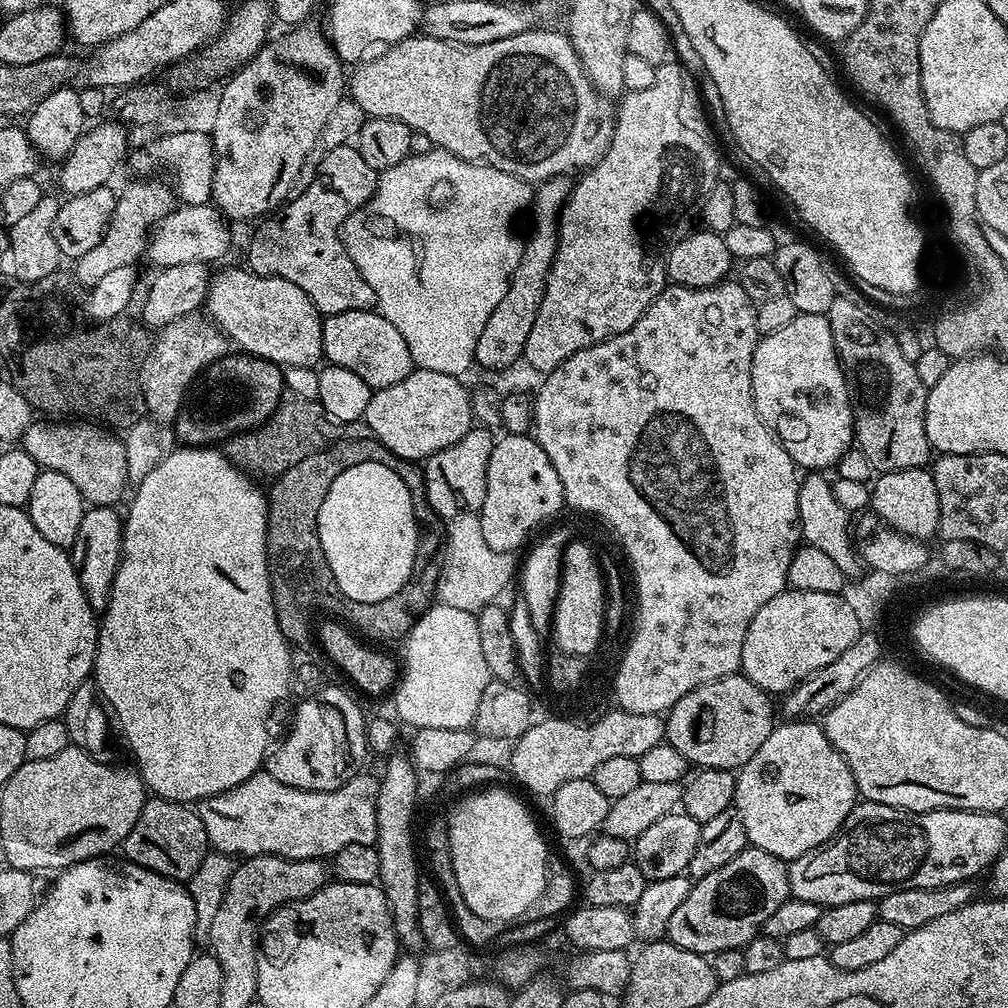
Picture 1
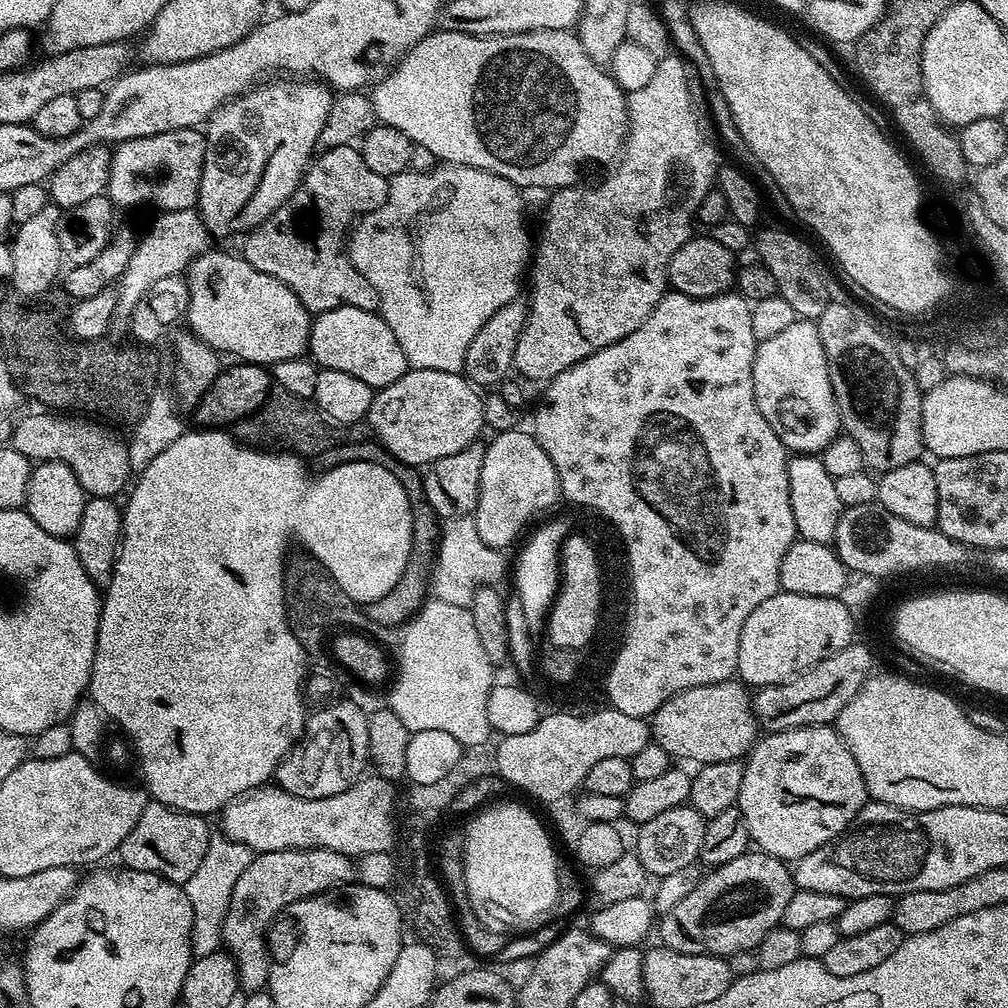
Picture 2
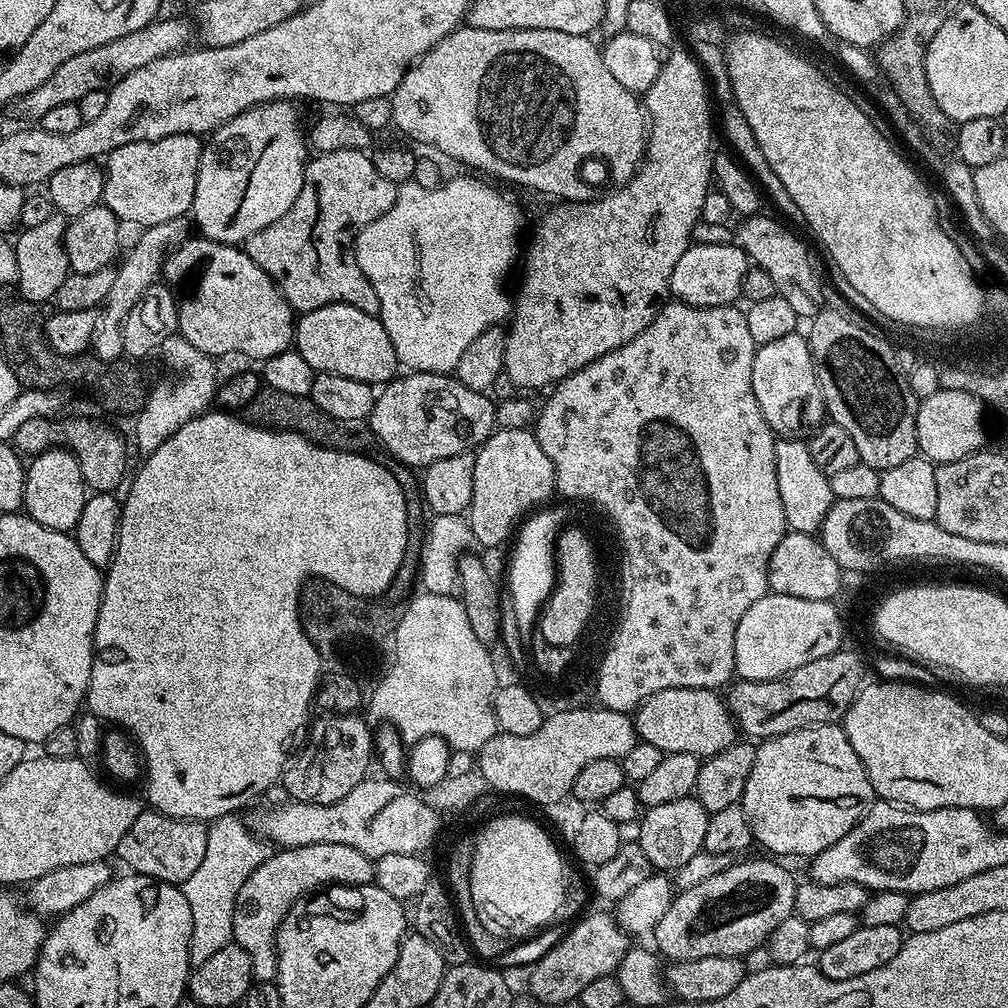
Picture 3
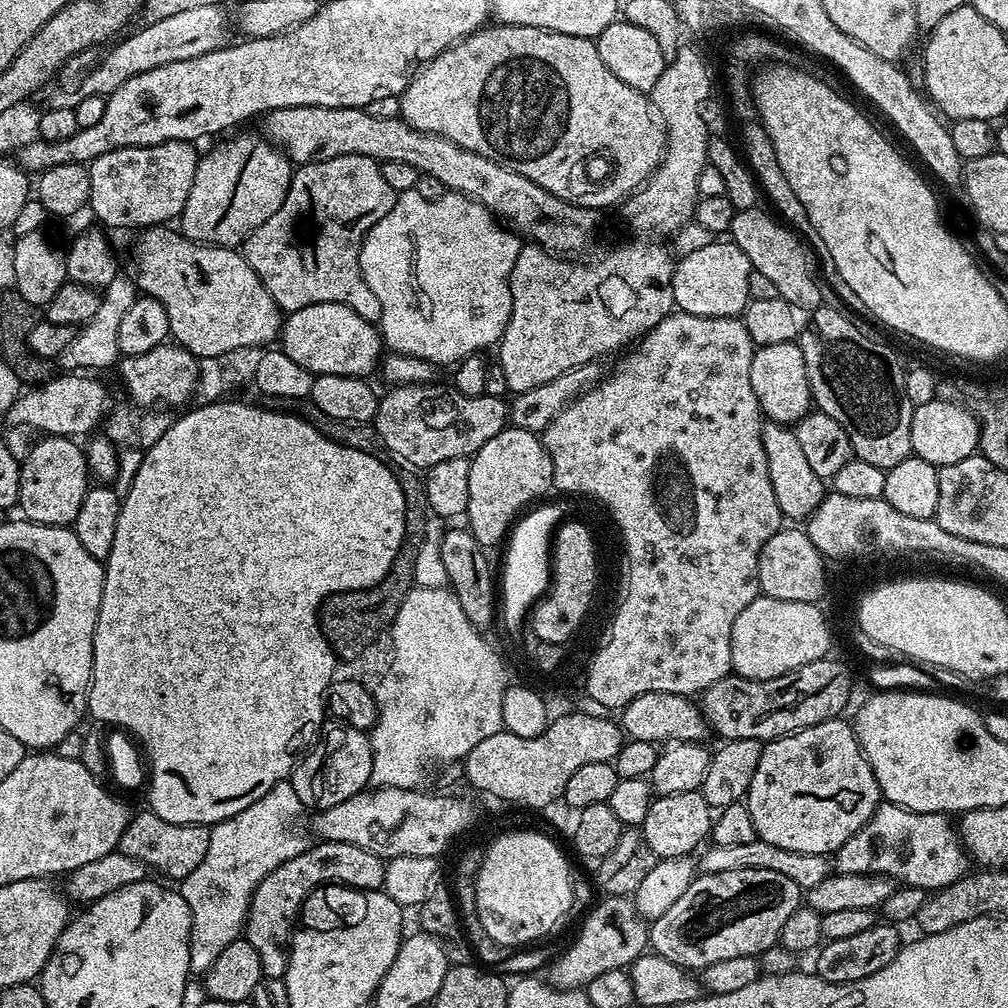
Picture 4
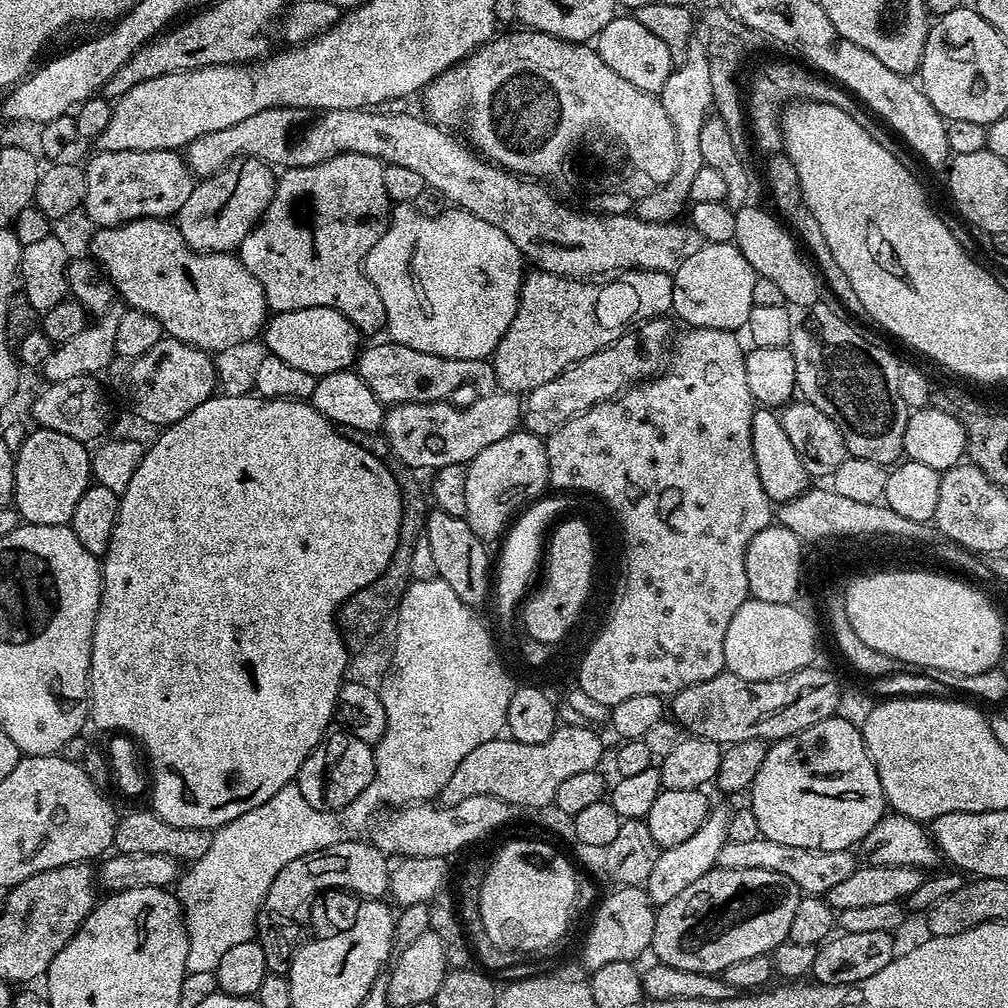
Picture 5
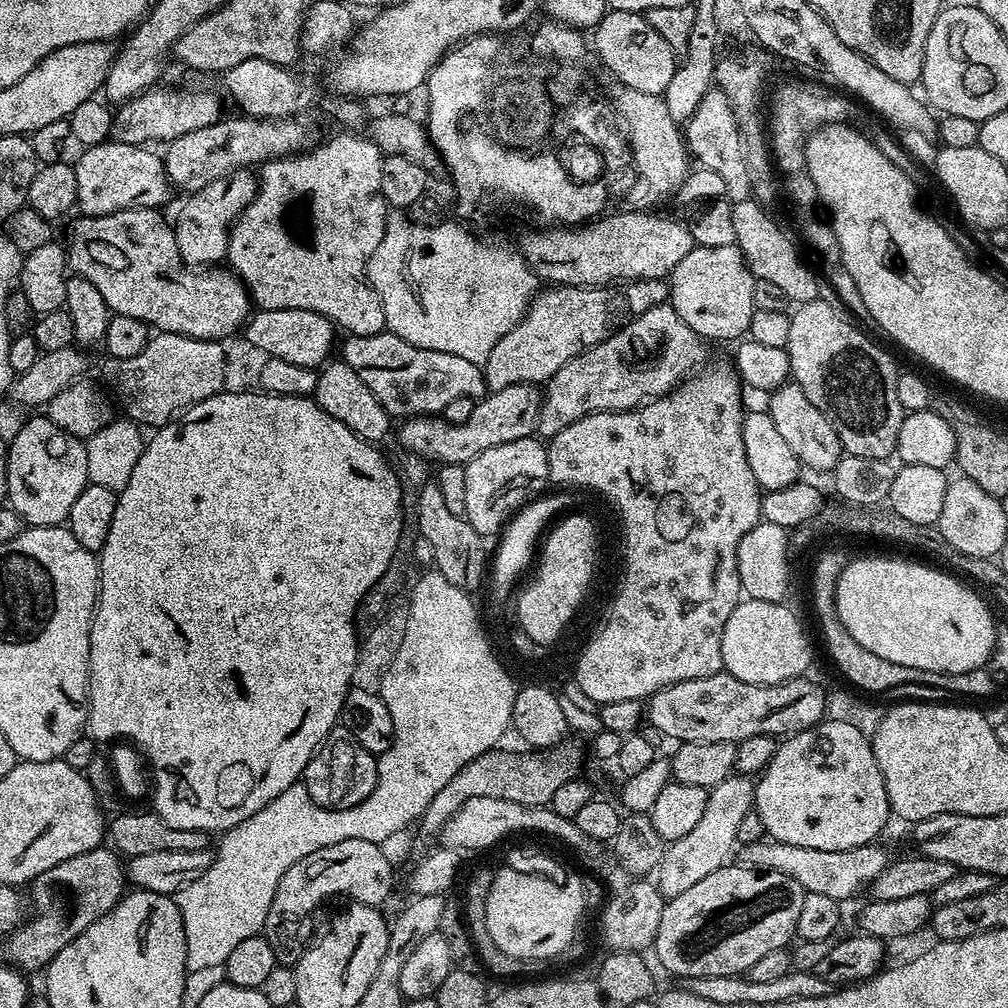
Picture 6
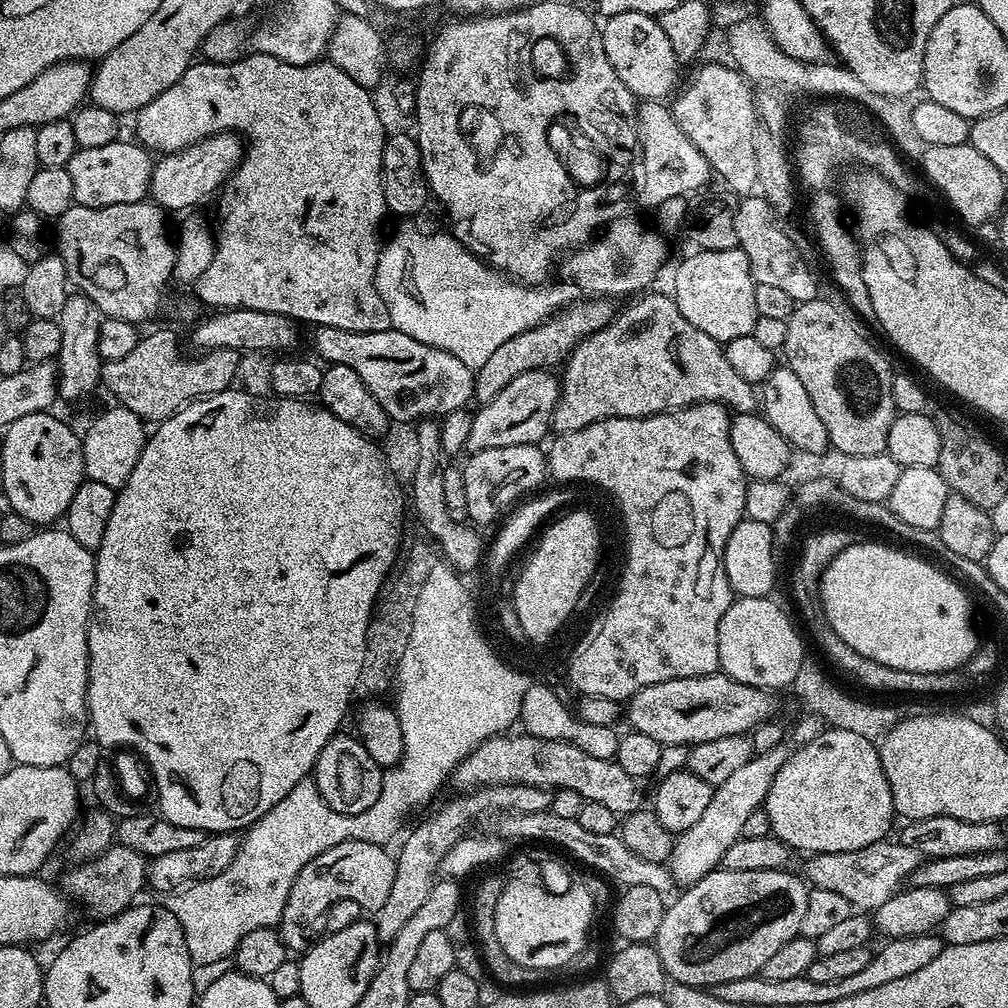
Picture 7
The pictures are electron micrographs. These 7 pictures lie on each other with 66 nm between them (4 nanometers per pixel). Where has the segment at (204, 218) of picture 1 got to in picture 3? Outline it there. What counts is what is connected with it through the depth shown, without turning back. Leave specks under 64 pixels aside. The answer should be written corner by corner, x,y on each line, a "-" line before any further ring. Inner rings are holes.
183,219
170,220
168,222
158,222
154,226
143,229
136,240
136,245
123,253
122,259
115,265
114,286
110,286
110,294
104,299
102,307
96,317
96,329
92,335
90,345
91,355
97,360
105,362
116,362
124,356
122,346
122,322
126,322
126,314
142,298
142,294
149,286
157,283
164,267
164,257
166,253
175,248
177,244
184,243
186,233
184,233

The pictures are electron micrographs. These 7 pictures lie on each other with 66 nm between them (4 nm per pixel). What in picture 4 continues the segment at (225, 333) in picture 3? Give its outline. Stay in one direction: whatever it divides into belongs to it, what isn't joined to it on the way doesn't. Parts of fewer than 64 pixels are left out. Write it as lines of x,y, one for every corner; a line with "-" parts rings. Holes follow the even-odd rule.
148,226
136,240
136,276
134,283
143,295
162,302
168,319
171,339
188,349
197,358
219,358
230,350
259,348
271,345
279,337
282,309
270,298
270,290
254,274
248,261
235,247
221,248
187,240
183,231
171,232
168,226

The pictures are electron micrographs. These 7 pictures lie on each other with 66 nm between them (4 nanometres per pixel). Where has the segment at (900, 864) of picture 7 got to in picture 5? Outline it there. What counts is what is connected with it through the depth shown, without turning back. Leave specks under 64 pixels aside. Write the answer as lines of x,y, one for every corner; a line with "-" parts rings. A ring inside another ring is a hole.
764,836
750,842
734,842
728,840
718,853
717,865
730,870
774,870
774,874
782,874
800,888
801,893
809,896
824,896
838,882
845,882
850,874
854,874
858,861
849,850
810,850
802,846
782,846
782,842
770,842

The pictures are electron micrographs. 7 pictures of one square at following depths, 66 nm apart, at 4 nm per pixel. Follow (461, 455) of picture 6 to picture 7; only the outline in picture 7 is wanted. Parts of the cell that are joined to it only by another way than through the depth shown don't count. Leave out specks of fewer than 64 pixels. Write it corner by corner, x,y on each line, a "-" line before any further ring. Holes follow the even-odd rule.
539,368
510,382
489,404
480,404
474,412
473,425
467,442
469,453
490,450
494,446
540,444
552,427
554,406
558,406
560,380
552,370
-
556,375
556,376
555,376

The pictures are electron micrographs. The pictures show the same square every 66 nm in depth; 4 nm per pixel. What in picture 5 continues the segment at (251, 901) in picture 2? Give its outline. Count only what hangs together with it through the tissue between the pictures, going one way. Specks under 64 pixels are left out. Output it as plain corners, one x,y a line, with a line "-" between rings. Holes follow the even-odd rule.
353,838
326,846
326,850
294,858
294,862
282,866
278,878
270,882
270,890
256,918
255,939
260,941
262,954
266,954
268,970
285,974
290,970
296,949
302,943
300,928
292,920
307,921
314,901
325,890
343,890
361,898
383,897
388,892
388,860
375,843
363,844
360,838

